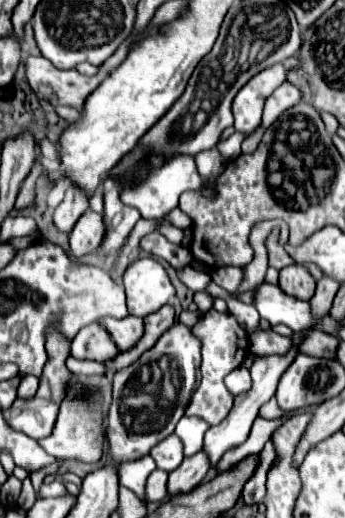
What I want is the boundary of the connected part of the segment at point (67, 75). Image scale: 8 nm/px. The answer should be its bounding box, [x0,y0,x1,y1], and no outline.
[22,39,130,109]

